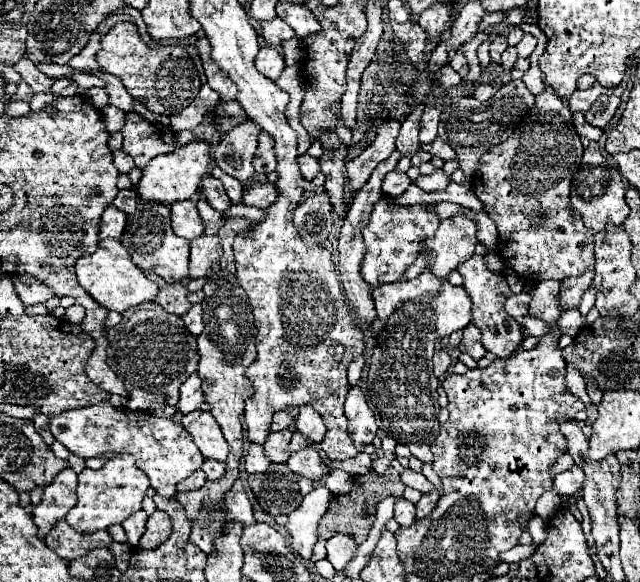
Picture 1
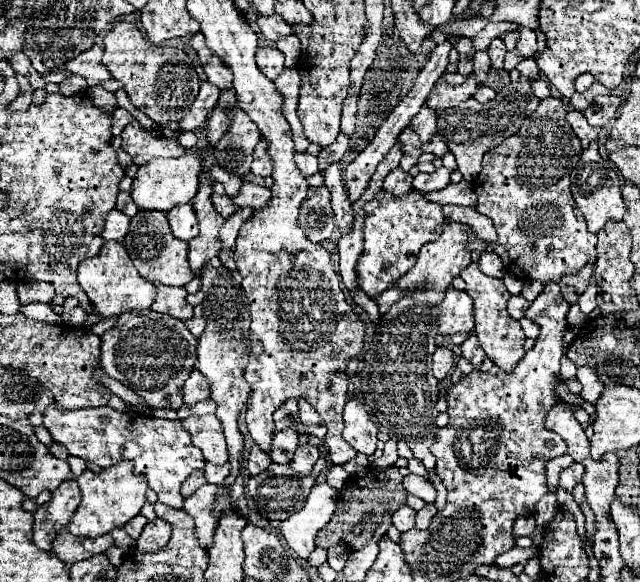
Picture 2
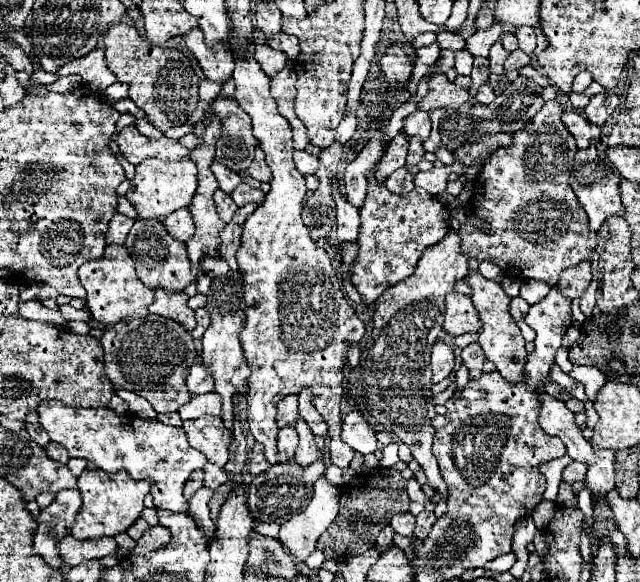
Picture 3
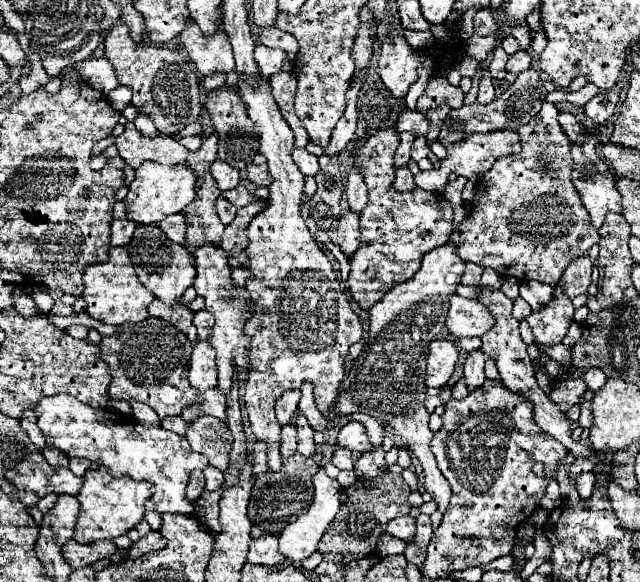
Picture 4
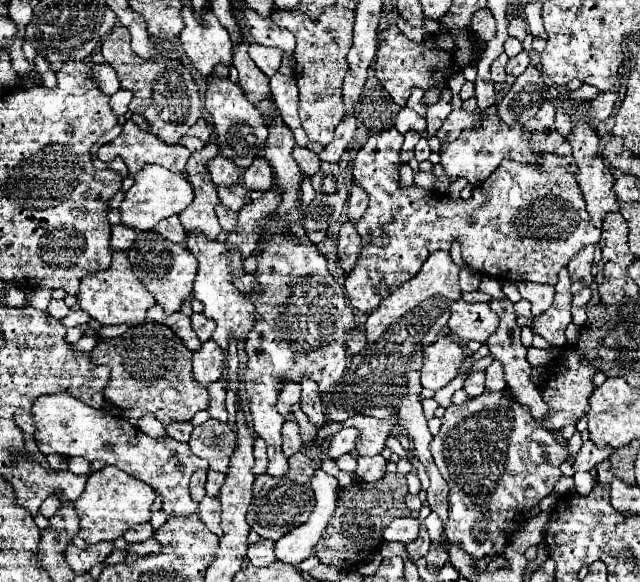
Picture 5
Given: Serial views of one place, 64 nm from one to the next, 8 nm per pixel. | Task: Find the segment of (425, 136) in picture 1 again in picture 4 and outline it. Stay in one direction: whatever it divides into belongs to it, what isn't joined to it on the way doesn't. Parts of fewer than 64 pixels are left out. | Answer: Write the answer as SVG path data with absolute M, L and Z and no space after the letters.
M404 110L398 116L396 130L398 132L410 132L410 134L416 134L416 136L426 136L428 134L428 120L426 120L426 116L422 112Z

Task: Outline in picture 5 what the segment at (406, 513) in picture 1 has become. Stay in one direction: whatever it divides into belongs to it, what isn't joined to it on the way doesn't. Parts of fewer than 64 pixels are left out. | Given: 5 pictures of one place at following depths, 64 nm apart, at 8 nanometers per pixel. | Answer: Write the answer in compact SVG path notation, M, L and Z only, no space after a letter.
M398 518L392 520L392 524L384 530L382 540L384 542L402 542L402 544L410 544L418 538L420 532L420 524L414 518Z

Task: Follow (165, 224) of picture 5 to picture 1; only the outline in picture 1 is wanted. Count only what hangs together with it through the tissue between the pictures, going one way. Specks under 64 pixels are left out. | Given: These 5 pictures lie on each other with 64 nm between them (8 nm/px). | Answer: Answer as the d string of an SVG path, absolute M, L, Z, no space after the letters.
M186 200L186 202L176 202L174 206L170 206L170 220L172 220L172 230L176 236L184 238L184 240L194 240L198 236L202 236L202 220L200 214L194 206L194 200Z

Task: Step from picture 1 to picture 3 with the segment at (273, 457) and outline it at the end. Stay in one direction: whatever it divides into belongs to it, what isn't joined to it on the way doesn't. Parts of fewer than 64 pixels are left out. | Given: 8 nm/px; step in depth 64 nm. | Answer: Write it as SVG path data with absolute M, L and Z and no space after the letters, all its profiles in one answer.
M284 426L278 432L278 460L286 462L294 458L294 450L298 446L298 434L292 426Z

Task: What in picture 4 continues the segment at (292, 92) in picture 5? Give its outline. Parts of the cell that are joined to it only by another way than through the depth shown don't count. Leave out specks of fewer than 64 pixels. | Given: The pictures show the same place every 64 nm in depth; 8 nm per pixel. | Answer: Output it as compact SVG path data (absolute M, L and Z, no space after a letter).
M278 72L270 78L270 88L272 96L284 116L284 120L290 124L294 136L296 136L296 146L304 148L308 144L306 130L300 122L300 118L294 114L294 94L296 94L296 78L292 72Z

